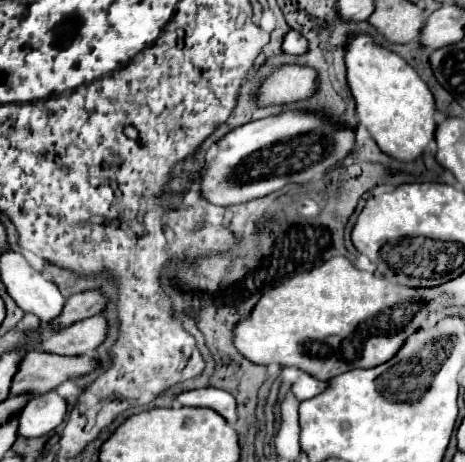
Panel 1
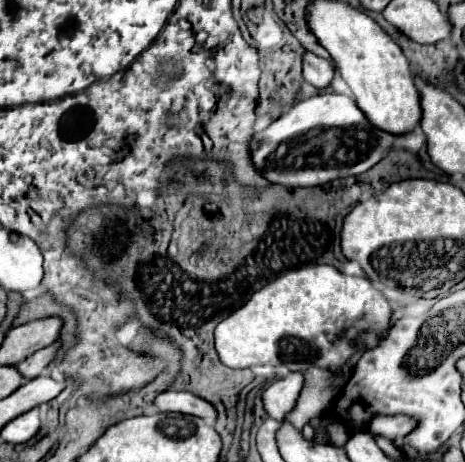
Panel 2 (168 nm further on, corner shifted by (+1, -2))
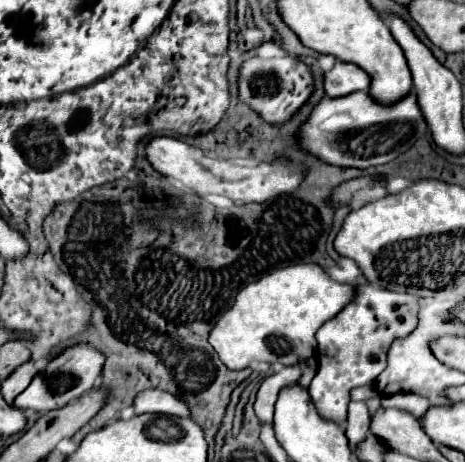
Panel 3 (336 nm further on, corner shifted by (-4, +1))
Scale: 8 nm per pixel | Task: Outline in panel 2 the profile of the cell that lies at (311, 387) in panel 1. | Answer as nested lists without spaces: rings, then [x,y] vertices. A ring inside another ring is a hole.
[[[289,373],[287,377],[273,381],[261,393],[265,413],[271,419],[281,421],[295,407],[295,401],[301,393],[301,387],[303,387],[303,375],[301,373]]]

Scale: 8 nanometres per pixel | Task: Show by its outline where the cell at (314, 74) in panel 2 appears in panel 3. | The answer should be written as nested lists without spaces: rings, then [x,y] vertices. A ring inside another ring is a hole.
[[[342,62],[342,64],[334,66],[332,70],[324,72],[324,92],[330,98],[366,90],[368,84],[370,84],[370,78],[356,64]]]

